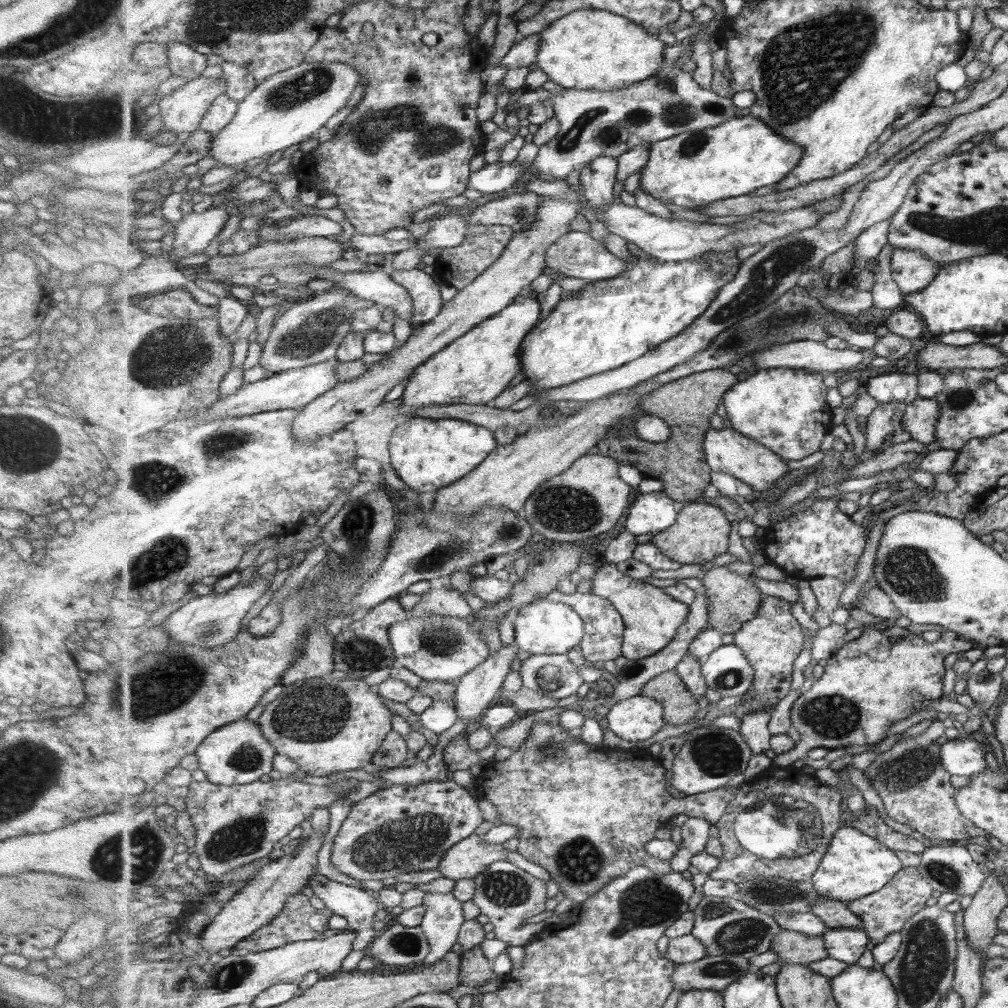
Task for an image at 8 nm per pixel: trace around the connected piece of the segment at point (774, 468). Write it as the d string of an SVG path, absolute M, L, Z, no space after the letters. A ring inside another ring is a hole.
M723 426L720 429L711 427L706 434L704 451L706 452L706 461L713 471L732 474L739 480L744 480L750 484L757 491L773 488L773 484L779 478L783 478L790 470L782 456L767 448L767 445L737 432L733 427Z

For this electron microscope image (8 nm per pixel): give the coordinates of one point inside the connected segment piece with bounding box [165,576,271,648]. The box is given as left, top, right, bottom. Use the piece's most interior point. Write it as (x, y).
(214, 620)

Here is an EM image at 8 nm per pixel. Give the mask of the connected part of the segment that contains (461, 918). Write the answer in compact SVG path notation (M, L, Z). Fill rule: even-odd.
M452 892L426 893L423 906L426 911L420 927L431 945L431 952L424 962L432 965L445 958L453 950L467 918L464 902Z

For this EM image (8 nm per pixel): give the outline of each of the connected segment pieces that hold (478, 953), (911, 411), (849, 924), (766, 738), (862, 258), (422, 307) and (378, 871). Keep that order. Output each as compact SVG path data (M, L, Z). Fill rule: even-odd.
M476 946L462 953L462 984L467 986L483 986L489 978L498 978L494 971L494 964L484 955L483 949Z
M919 397L907 405L902 428L907 429L912 438L926 445L936 441L936 426L940 419L940 404L937 398Z
M819 899L810 910L819 916L828 925L828 928L853 928L864 929L863 920L850 908L846 901L835 899Z
M757 711L750 715L742 716L741 729L743 736L750 744L753 753L761 754L771 749L771 739L773 737L770 731L771 711Z
M891 219L881 220L858 235L854 248L855 269L860 268L868 259L873 262L874 258L881 254L881 250L889 245Z
M394 270L390 274L399 284L402 284L413 297L415 312L412 325L431 322L443 310L439 285L433 274L423 270Z
M439 779L432 780L429 782L422 782L417 784L417 786L408 784L398 784L392 787L385 787L384 789L379 789L374 795L368 796L366 799L357 801L352 808L351 814L345 819L343 827L338 832L334 839L333 847L331 850L330 862L332 866L339 872L346 874L347 876L359 880L383 880L383 878L397 878L400 874L407 872L419 872L419 871L430 871L435 870L440 867L442 858L450 848L453 848L456 844L459 844L462 840L470 838L475 835L475 832L481 824L486 821L485 813L480 805L480 800L477 800L475 796L471 796L469 792L469 787L463 787L457 784L455 780L451 779Z

